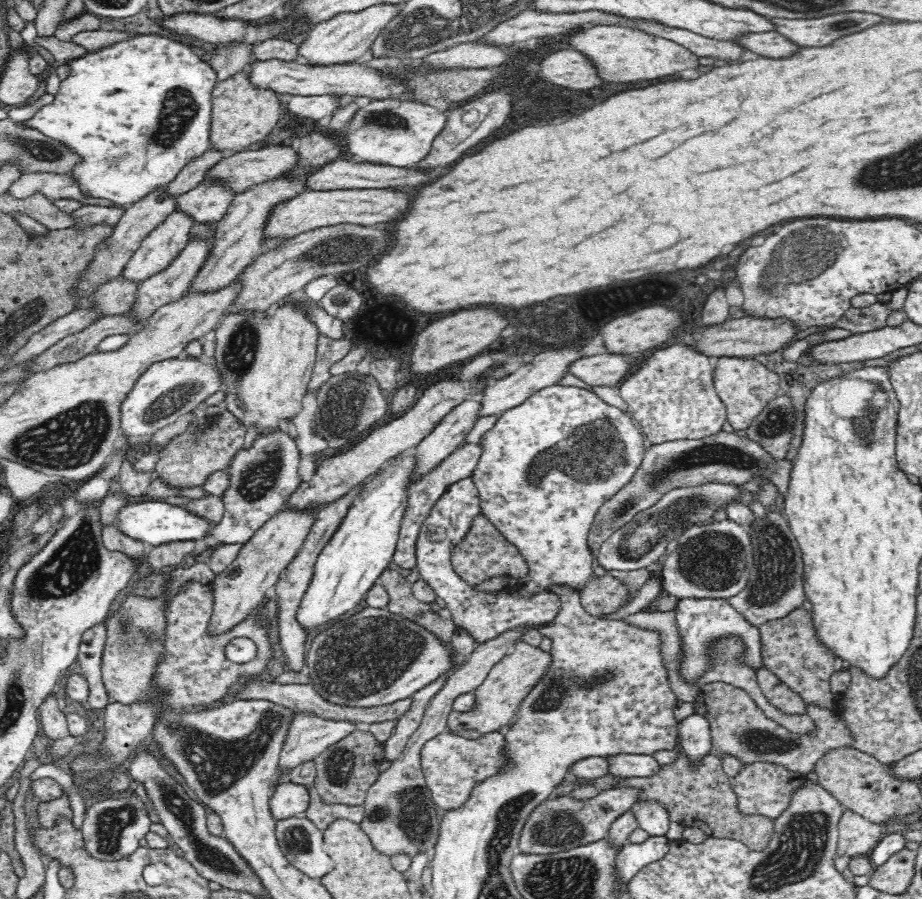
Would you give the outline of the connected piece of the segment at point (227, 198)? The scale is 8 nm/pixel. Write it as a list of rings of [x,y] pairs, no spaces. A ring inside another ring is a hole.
[[[206,179],[198,187],[178,195],[176,210],[189,214],[197,223],[218,222],[234,199],[234,191],[218,179]]]

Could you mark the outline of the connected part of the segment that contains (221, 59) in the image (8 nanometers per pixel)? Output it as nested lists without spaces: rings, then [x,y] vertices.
[[[228,43],[213,50],[213,57],[209,60],[216,71],[219,81],[230,78],[232,74],[245,70],[253,60],[253,46],[244,43]]]

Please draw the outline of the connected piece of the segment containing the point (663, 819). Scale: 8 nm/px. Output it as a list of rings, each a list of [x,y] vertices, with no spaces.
[[[638,800],[632,809],[638,827],[650,837],[667,835],[672,829],[669,810],[655,800]]]

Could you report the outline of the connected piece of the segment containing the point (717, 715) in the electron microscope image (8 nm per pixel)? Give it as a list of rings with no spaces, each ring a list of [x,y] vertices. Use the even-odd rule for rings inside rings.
[[[712,682],[700,686],[699,694],[693,700],[694,712],[708,719],[712,748],[710,754],[717,757],[734,756],[742,764],[768,762],[786,767],[802,774],[811,772],[828,750],[851,747],[853,739],[844,721],[835,710],[828,710],[815,704],[806,703],[806,714],[814,721],[815,730],[809,734],[789,732],[774,719],[768,718],[741,688],[725,682]]]

